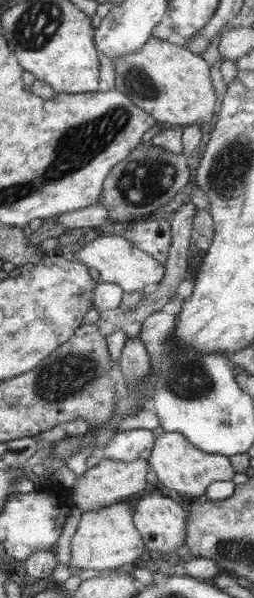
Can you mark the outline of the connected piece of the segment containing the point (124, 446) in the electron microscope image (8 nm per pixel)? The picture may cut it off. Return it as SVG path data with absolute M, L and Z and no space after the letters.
M132 429L117 432L104 447L107 459L113 461L133 461L148 459L155 443L156 435L150 429Z

